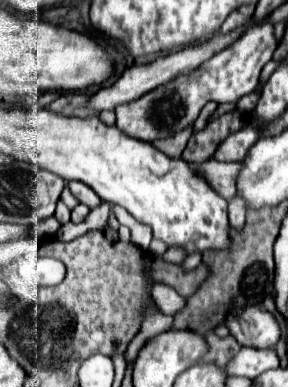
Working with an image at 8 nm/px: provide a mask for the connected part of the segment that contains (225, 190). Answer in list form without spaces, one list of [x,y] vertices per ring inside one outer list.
[[[208,160],[204,164],[196,166],[202,176],[208,180],[208,184],[226,200],[236,196],[236,178],[242,170],[242,162],[218,162],[218,160]]]

